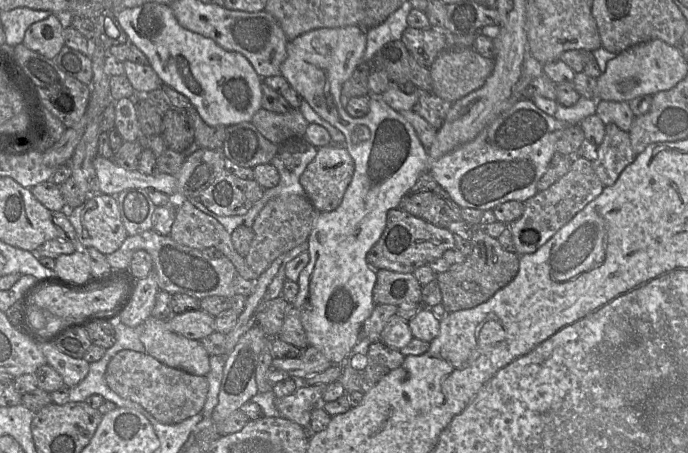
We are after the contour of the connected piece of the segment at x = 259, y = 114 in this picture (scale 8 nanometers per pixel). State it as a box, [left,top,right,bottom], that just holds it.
[251,108,308,145]

